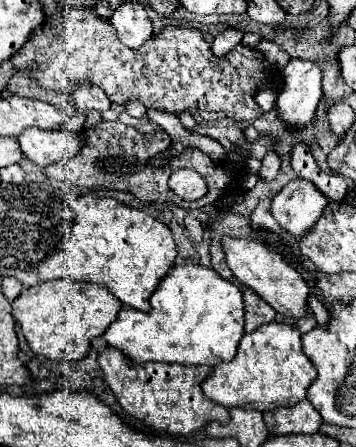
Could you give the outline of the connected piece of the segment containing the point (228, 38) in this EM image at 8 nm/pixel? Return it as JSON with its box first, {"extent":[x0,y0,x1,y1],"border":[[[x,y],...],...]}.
{"extent":[212,28,244,56],"border":[[[226,28],[220,34],[216,34],[214,44],[212,44],[212,52],[214,56],[226,56],[234,46],[238,46],[242,42],[244,32],[240,28]]]}

